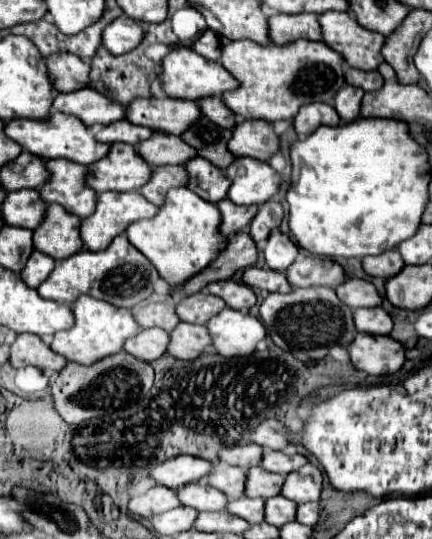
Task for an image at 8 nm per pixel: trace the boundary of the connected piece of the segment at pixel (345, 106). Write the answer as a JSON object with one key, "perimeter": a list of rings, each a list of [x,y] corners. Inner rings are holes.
{"perimeter":[[[344,85],[344,87],[336,93],[336,97],[334,97],[334,109],[338,111],[342,123],[350,123],[352,119],[358,117],[362,95],[364,95],[362,89],[350,87],[350,85]]]}

